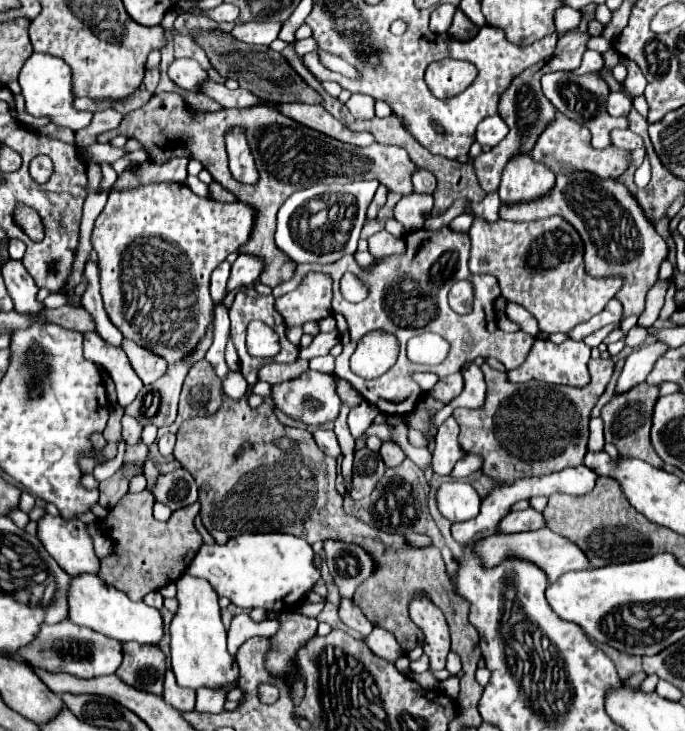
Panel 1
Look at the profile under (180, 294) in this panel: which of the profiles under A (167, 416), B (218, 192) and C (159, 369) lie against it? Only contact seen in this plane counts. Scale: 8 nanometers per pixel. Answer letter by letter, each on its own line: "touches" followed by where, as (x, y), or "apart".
A: touches (195, 349)
B: touches (223, 201)
C: touches (148, 350)

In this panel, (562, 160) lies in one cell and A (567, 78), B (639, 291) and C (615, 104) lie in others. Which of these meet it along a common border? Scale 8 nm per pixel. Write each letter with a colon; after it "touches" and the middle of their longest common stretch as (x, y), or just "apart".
A: touches (583, 126)
B: touches (587, 173)
C: apart

